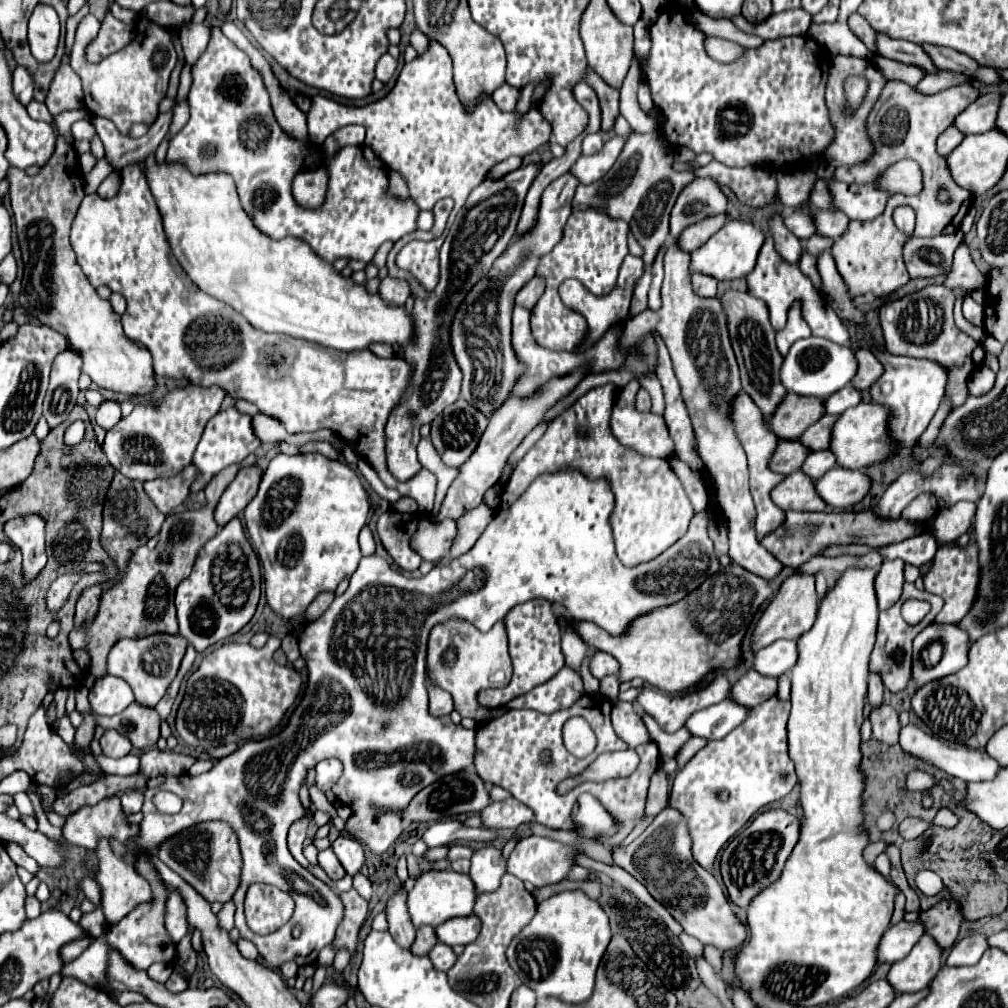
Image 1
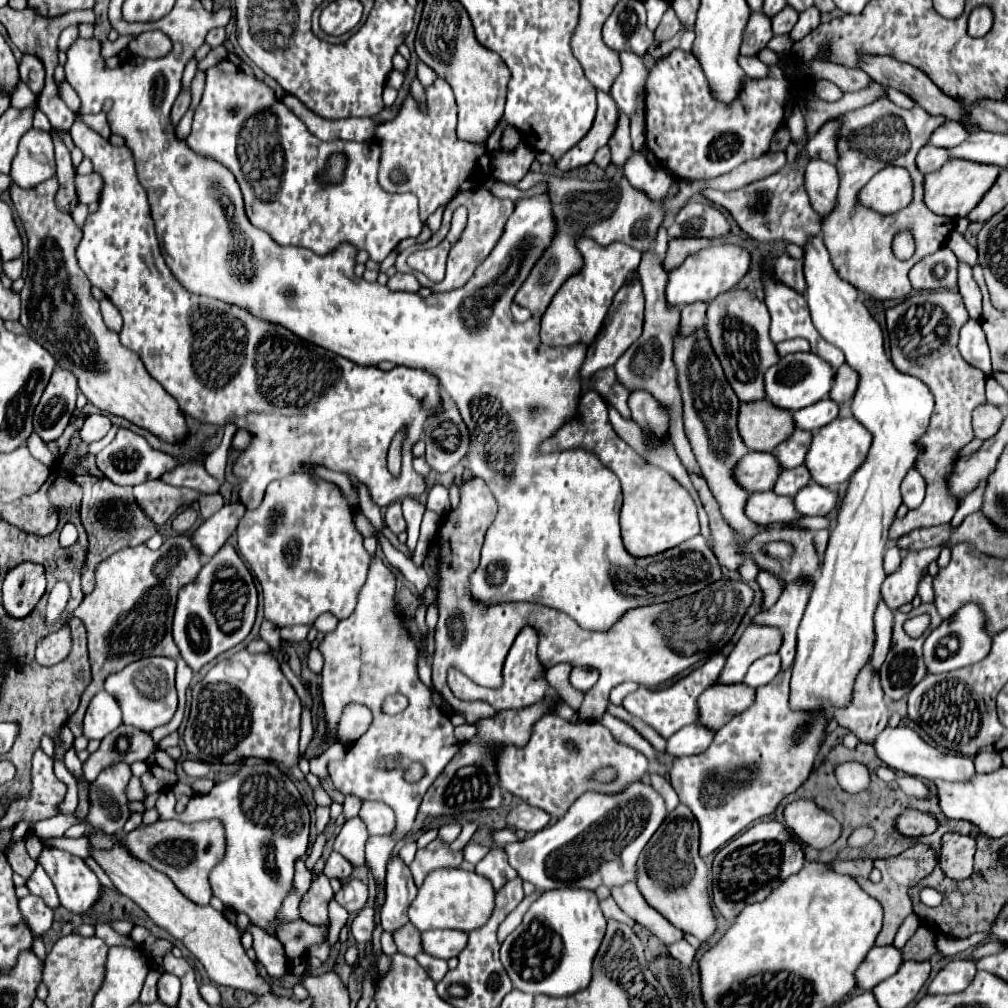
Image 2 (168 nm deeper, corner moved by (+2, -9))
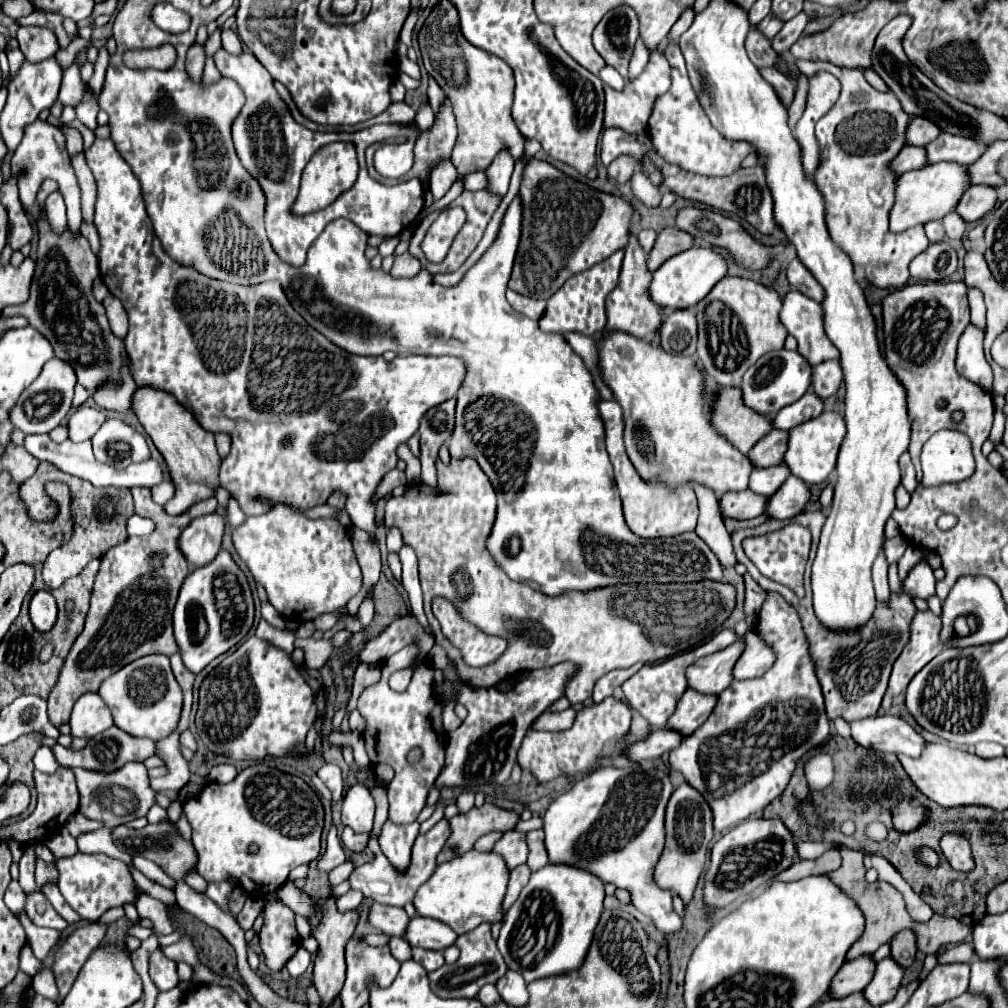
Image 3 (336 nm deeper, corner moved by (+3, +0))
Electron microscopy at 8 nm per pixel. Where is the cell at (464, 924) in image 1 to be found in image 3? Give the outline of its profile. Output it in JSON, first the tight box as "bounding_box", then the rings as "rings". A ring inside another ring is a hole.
{"bounding_box":[405,917,457,951],"rings":[[[413,917],[409,921],[407,927],[407,935],[405,939],[413,945],[413,947],[423,947],[423,949],[435,949],[435,951],[443,951],[447,947],[451,947],[457,939],[457,933],[437,921],[437,919],[427,919],[427,917]]]}

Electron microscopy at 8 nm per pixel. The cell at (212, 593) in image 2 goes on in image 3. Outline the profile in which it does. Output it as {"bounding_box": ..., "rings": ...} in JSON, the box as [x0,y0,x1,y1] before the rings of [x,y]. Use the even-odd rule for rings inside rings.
{"bounding_box":[173,549,253,673],"rings":[[[221,549],[217,557],[203,567],[197,567],[187,575],[181,585],[179,599],[173,611],[173,631],[189,671],[199,673],[215,657],[237,645],[253,625],[253,597],[245,573],[233,561],[227,549]]]}

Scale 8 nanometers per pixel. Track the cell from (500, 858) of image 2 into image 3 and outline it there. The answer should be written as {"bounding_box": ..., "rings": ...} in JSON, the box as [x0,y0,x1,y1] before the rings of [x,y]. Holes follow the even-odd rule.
{"bounding_box":[493,831,527,869],"rings":[[[517,831],[503,833],[503,837],[493,845],[493,853],[501,855],[509,869],[515,869],[517,865],[523,865],[527,861],[525,835],[517,833]]]}

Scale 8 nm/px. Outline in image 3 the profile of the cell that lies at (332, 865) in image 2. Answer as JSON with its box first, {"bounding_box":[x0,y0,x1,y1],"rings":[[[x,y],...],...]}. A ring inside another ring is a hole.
{"bounding_box":[341,827,369,853],"rings":[[[345,827],[343,833],[341,833],[341,841],[343,841],[343,847],[345,847],[347,851],[351,851],[351,853],[361,853],[361,851],[367,847],[369,835],[367,835],[367,833],[357,835],[357,833],[353,833],[349,827]]]}

